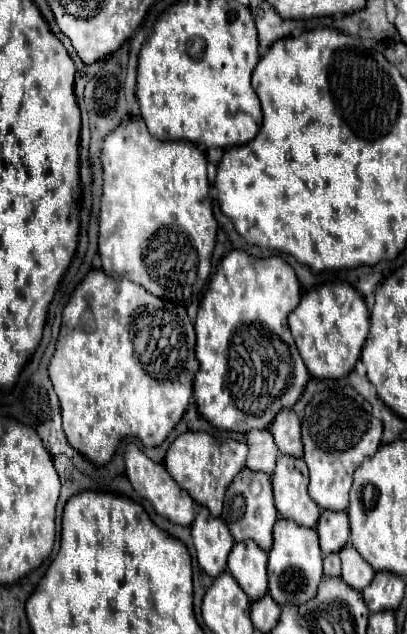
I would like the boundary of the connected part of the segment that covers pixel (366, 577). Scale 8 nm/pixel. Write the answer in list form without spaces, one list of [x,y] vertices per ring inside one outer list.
[[[349,542],[339,550],[339,556],[341,556],[341,566],[343,566],[341,578],[355,590],[367,588],[367,584],[371,584],[375,576],[369,562]]]

